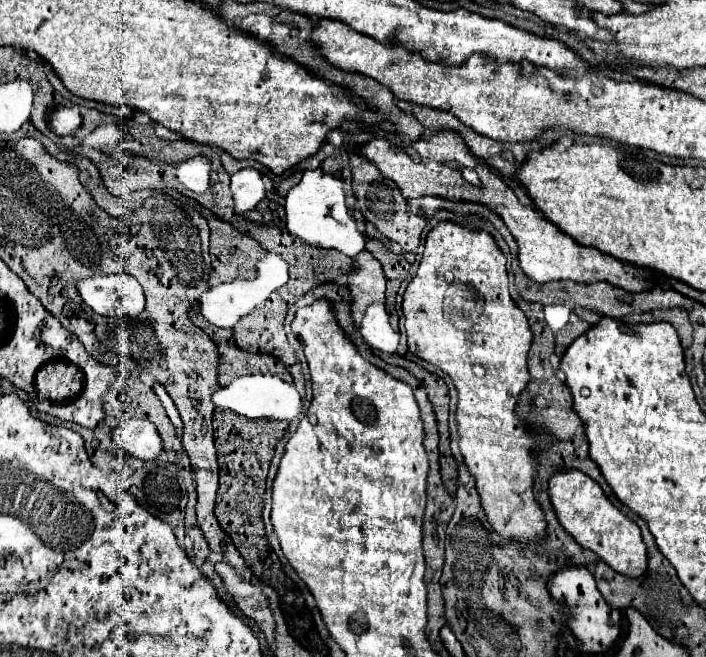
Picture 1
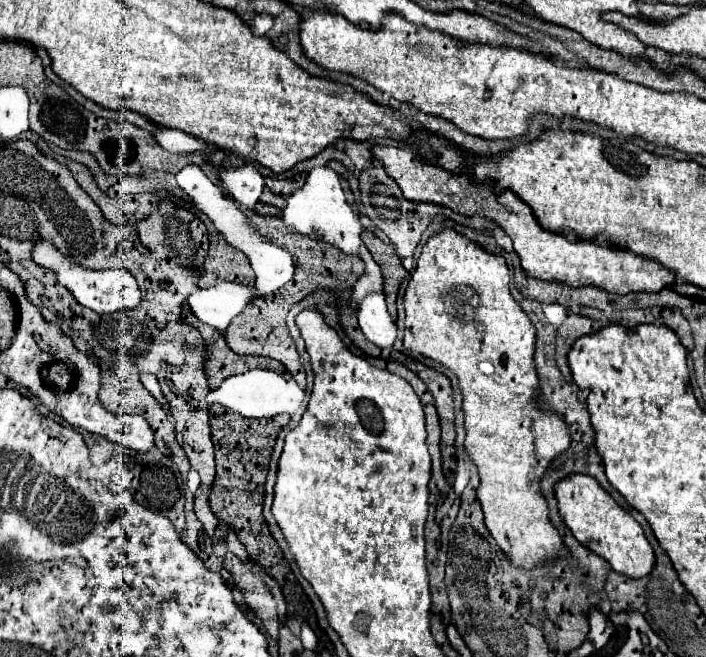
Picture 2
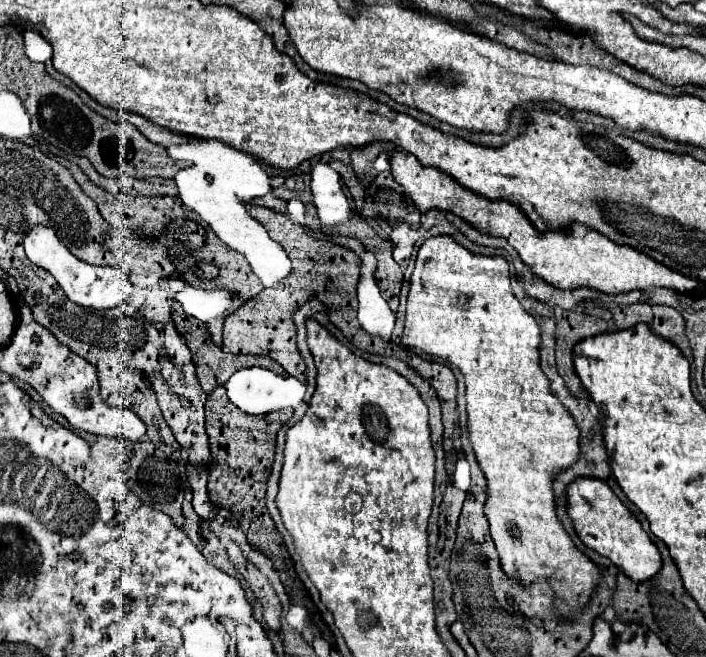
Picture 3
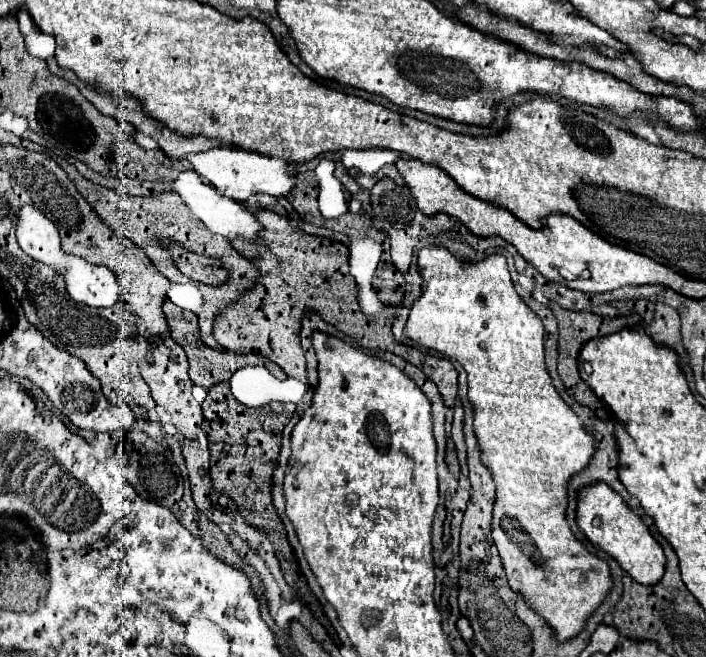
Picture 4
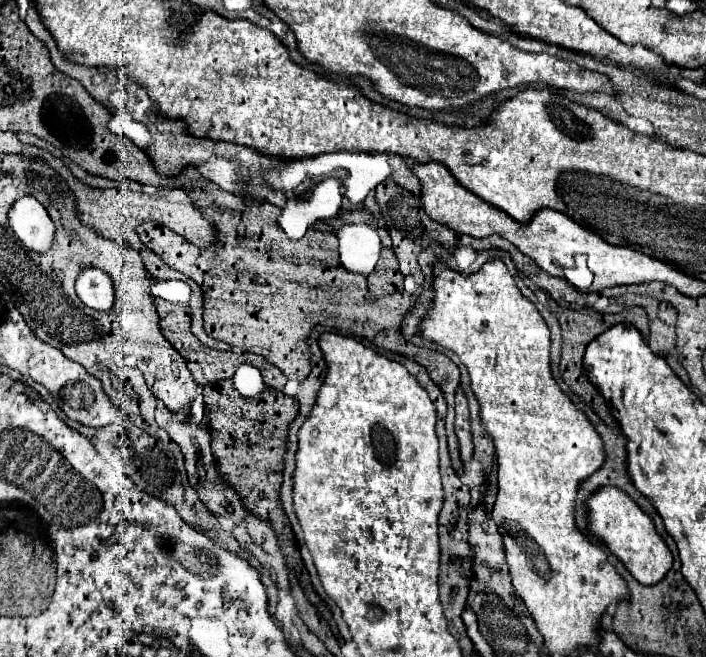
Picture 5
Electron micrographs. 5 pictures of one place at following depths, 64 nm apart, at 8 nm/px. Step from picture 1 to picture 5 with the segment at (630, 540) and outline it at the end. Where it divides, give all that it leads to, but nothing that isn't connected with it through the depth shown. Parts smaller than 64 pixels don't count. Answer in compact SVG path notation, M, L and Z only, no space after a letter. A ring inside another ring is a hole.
M604 486L588 498L588 510L590 530L606 542L606 546L624 562L638 582L656 584L672 568L672 554L664 538L656 532L654 522L626 492L614 486Z

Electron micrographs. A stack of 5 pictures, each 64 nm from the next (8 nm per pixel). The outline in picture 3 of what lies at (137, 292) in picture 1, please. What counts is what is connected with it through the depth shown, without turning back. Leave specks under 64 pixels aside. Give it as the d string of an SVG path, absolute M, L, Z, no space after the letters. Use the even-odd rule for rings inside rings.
M38 224L38 226L30 226L24 234L22 240L24 252L28 256L30 262L34 262L36 266L46 268L62 286L62 290L66 292L66 296L86 308L96 308L96 310L106 310L106 308L116 308L120 302L124 302L134 286L130 284L130 278L126 278L126 272L120 268L110 268L110 266L92 266L86 264L82 260L78 260L74 254L68 252L68 248L58 240L54 228Z

